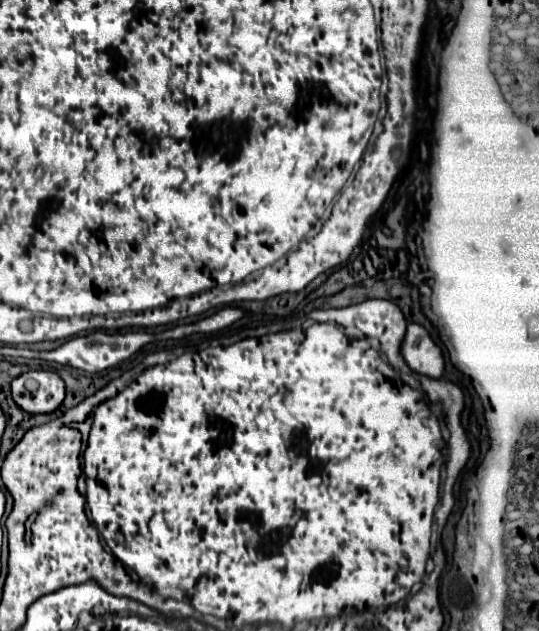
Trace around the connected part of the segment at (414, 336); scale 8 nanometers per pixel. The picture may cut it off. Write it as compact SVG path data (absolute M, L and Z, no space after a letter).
M410 323L400 347L400 355L408 363L408 367L432 379L440 379L444 371L444 359L440 347L432 341L426 329L418 323Z

